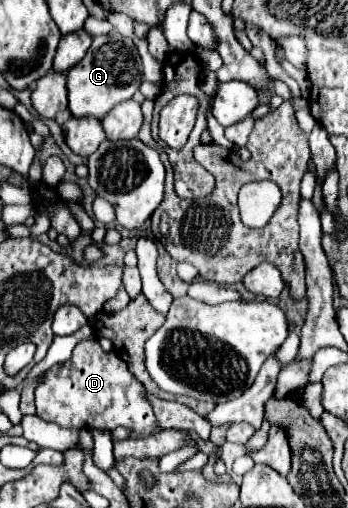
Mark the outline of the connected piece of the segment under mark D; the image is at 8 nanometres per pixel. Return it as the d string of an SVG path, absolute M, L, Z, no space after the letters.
M95 339L79 343L69 361L45 371L41 383L35 387L35 405L41 419L57 423L63 429L113 431L125 427L131 439L161 431L145 387L131 375L127 363L115 351L105 353Z

